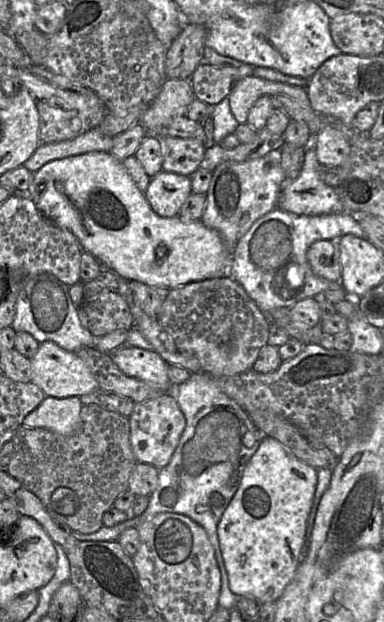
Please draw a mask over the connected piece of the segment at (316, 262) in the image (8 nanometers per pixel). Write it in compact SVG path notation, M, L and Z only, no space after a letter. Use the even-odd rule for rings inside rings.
M318 240L307 251L313 272L332 282L340 282L342 267L337 240Z

